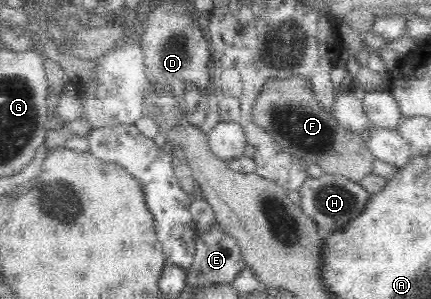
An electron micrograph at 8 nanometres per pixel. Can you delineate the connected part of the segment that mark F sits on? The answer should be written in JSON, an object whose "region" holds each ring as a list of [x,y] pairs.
{"region":[[[300,76],[270,79],[263,86],[252,114],[254,122],[267,132],[282,149],[308,163],[321,166],[326,174],[340,175],[360,182],[372,172],[374,156],[358,133],[338,123],[338,119],[318,103],[313,83]]]}

